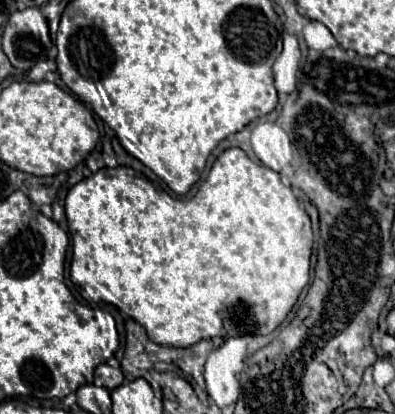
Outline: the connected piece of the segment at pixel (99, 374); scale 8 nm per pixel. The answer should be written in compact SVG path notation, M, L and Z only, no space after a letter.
M102 363L96 367L94 371L94 385L98 387L106 387L106 389L114 389L118 385L124 383L124 375L120 369L110 367L108 363Z

